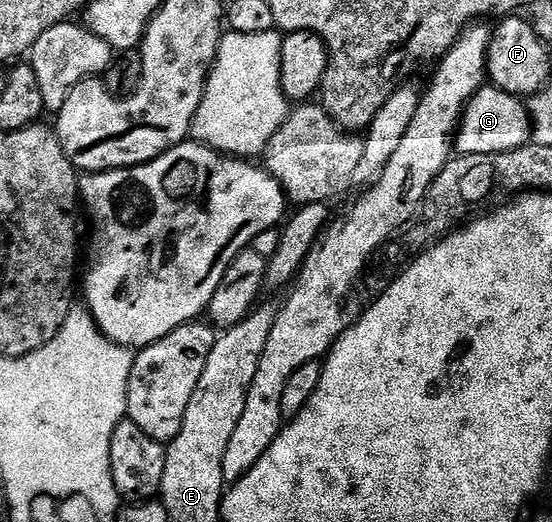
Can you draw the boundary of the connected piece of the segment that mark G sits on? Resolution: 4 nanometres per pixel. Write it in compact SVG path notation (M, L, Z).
M484 87L478 89L463 106L453 145L459 153L500 153L528 144L532 137L528 106L512 93L494 87Z

